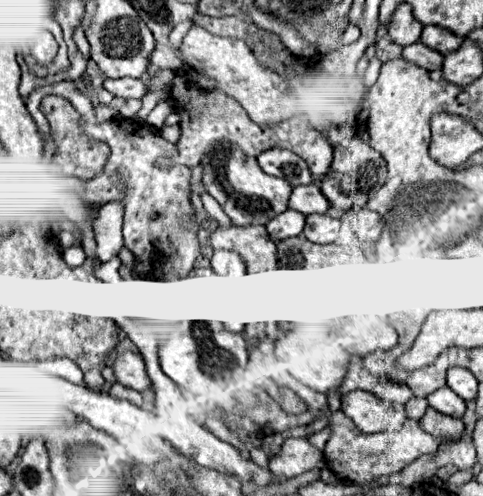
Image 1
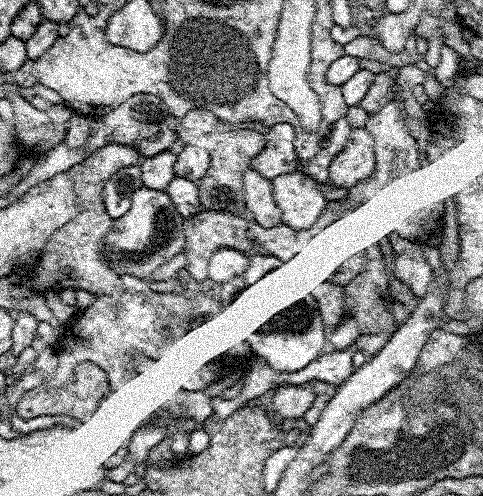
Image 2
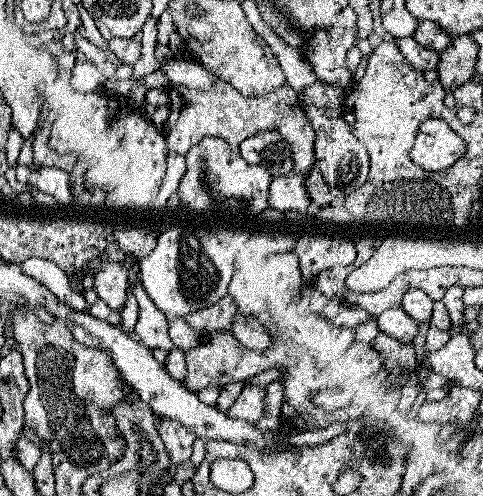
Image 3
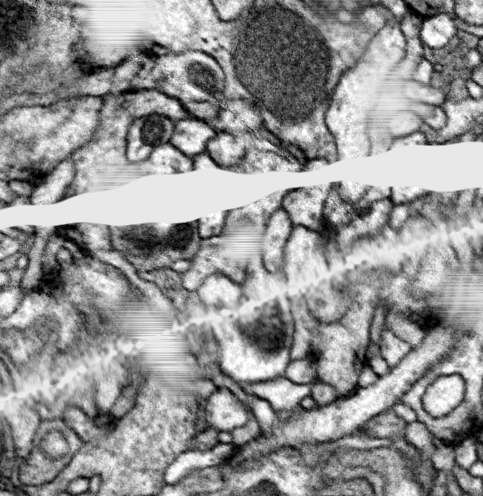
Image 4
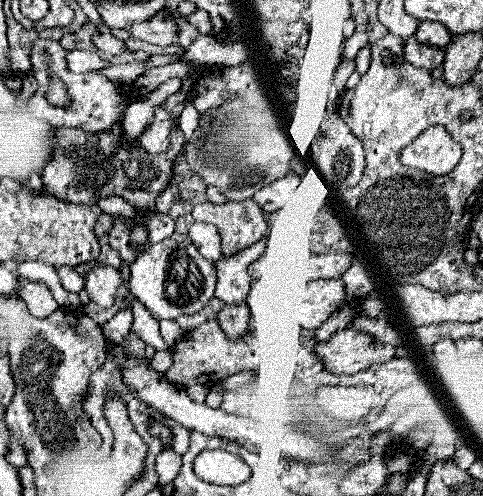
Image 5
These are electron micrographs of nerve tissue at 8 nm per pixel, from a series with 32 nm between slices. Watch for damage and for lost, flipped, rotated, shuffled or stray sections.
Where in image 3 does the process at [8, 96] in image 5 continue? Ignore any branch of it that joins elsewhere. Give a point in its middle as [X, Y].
[14, 146]

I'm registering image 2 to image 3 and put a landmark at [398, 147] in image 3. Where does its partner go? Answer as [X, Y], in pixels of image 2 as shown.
[132, 65]

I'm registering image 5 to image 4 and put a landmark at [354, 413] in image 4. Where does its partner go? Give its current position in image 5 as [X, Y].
[160, 397]

